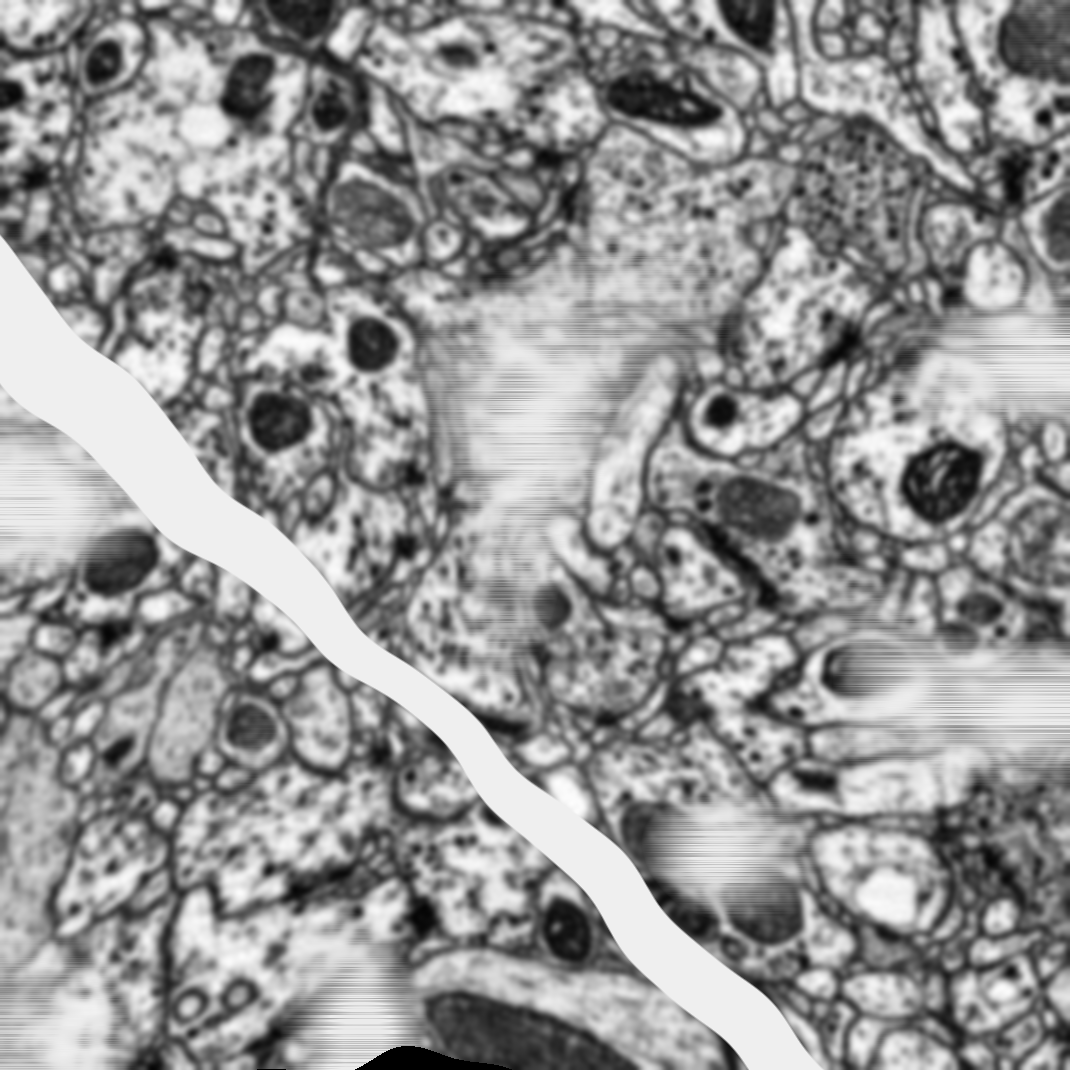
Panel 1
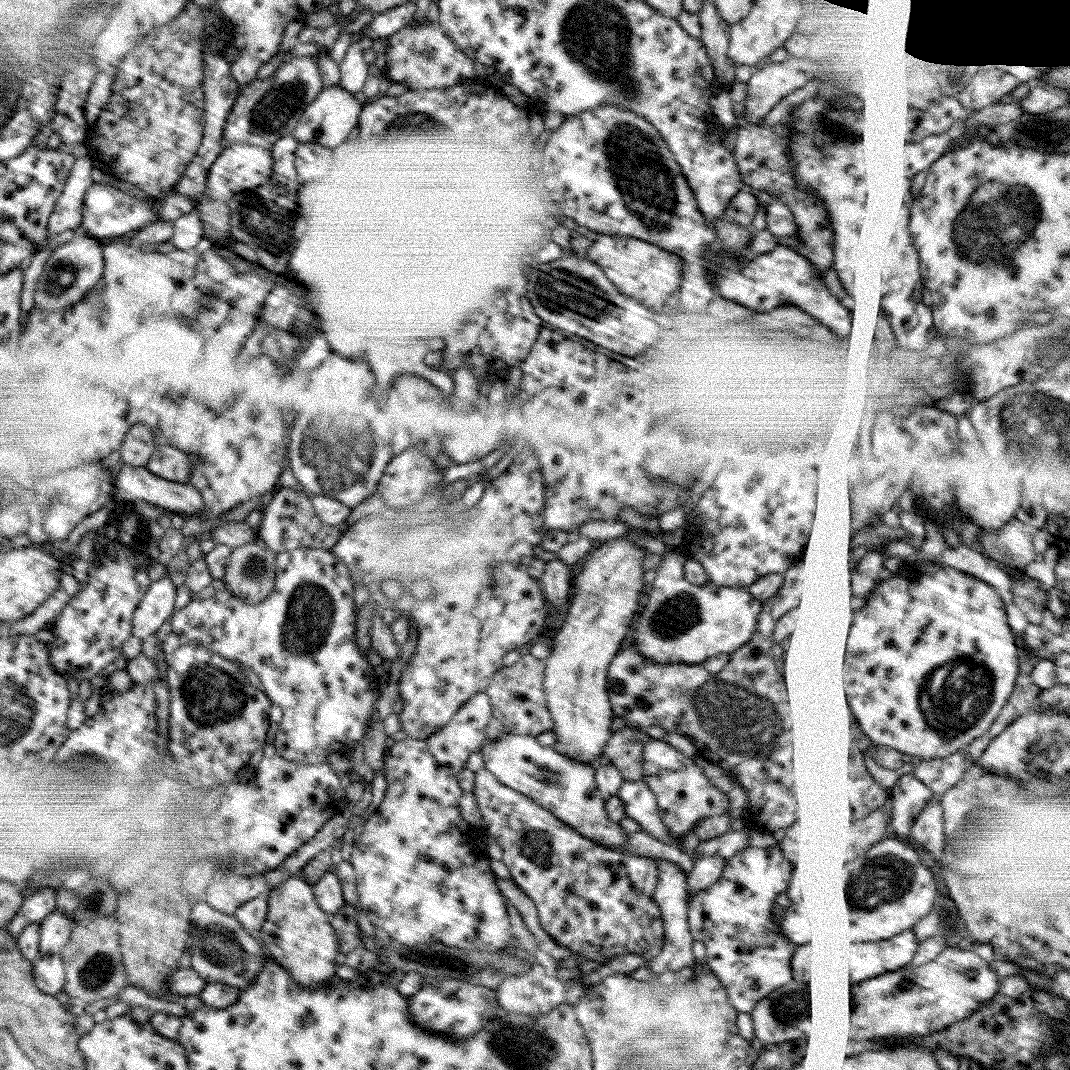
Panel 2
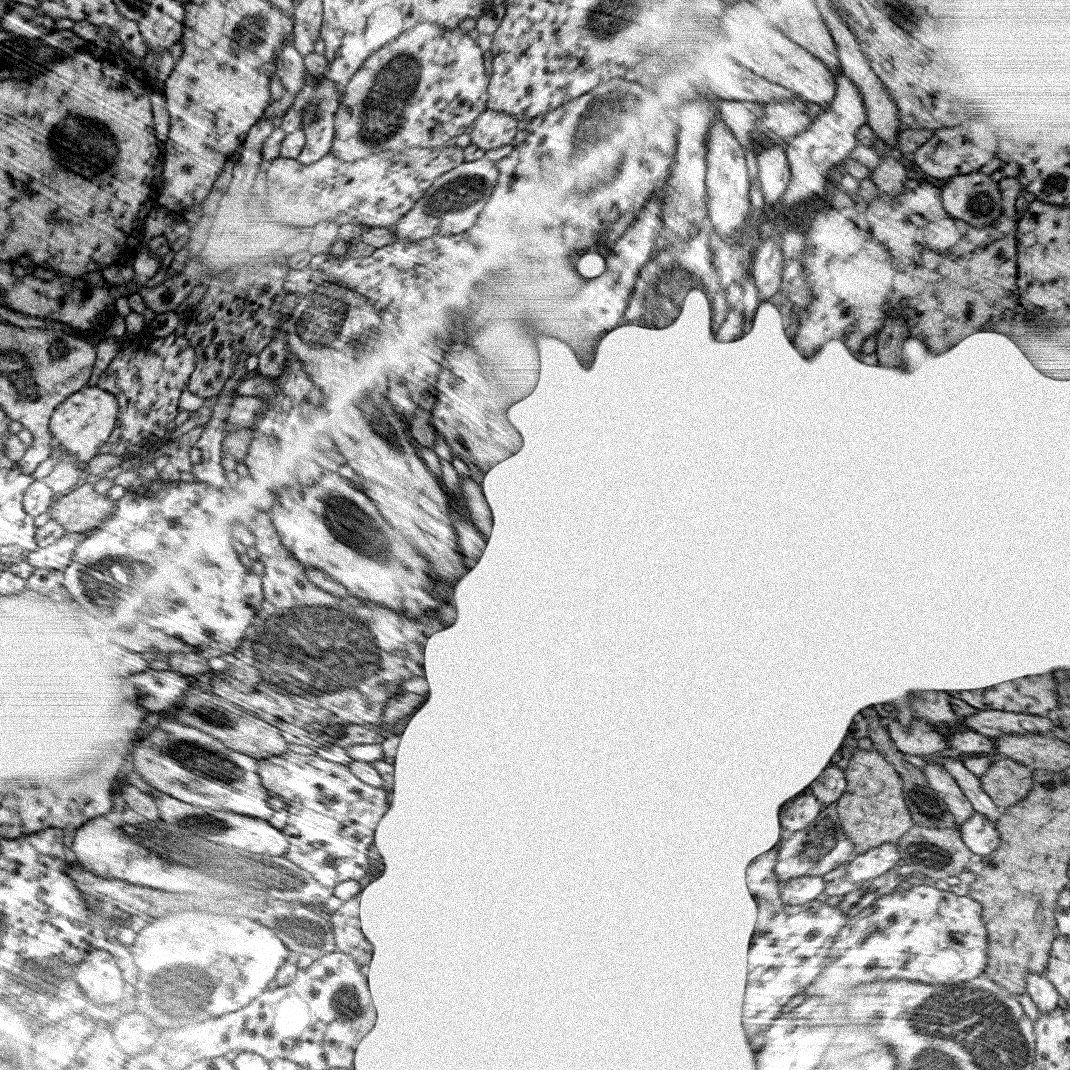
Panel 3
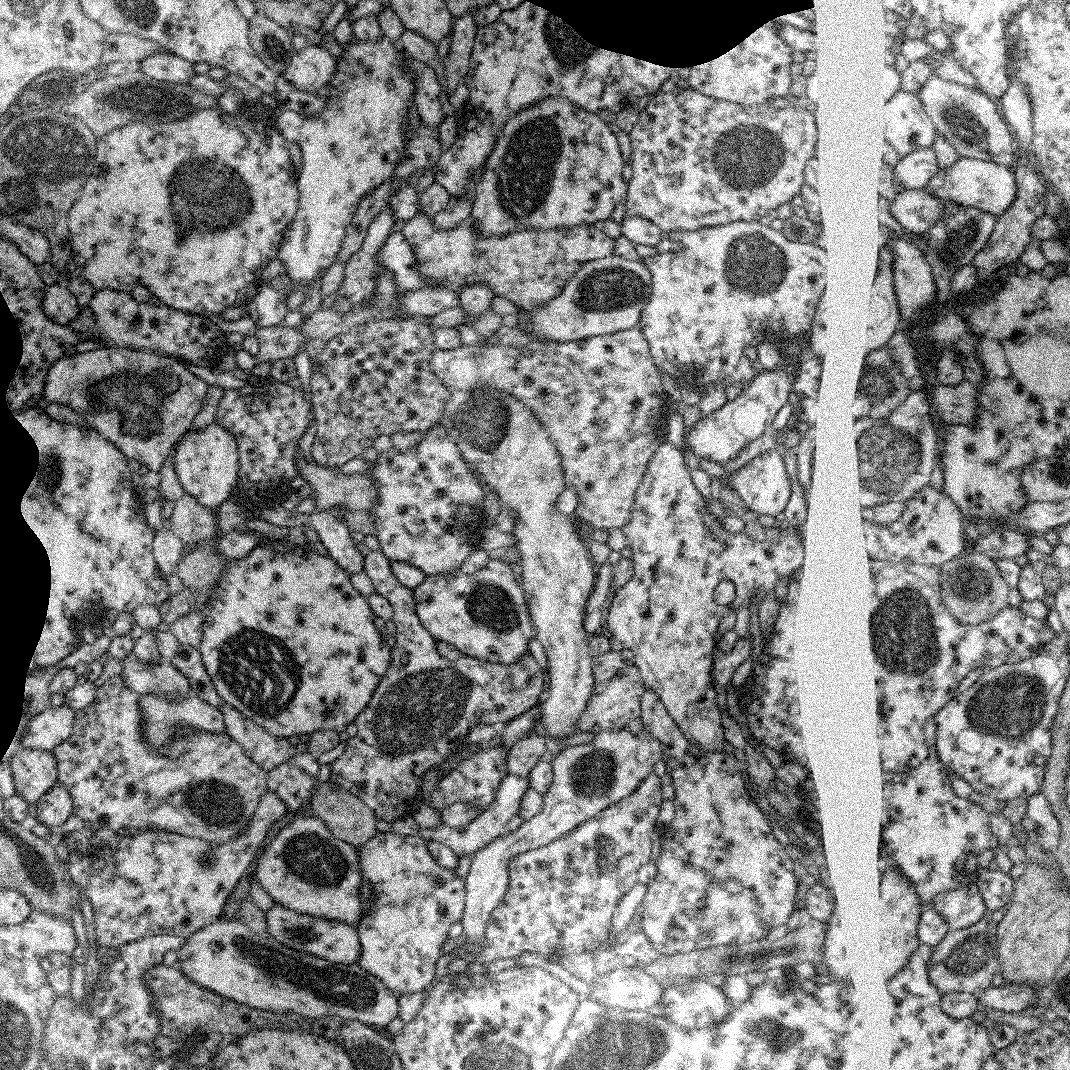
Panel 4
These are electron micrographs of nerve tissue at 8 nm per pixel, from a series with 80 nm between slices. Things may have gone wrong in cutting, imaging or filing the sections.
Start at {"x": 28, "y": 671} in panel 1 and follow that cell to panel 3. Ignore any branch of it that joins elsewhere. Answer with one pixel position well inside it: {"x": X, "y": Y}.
{"x": 1006, "y": 778}

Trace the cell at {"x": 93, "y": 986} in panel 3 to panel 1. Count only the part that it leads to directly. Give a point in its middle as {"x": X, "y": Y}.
{"x": 1000, "y": 917}

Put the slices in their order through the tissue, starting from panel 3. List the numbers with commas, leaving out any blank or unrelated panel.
3, 4, 2, 1

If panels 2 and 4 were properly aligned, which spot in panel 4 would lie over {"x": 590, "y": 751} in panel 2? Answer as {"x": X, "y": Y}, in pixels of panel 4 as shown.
{"x": 556, "y": 747}

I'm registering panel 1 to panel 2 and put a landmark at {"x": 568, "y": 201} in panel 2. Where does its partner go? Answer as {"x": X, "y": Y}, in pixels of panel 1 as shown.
{"x": 658, "y": 4}

